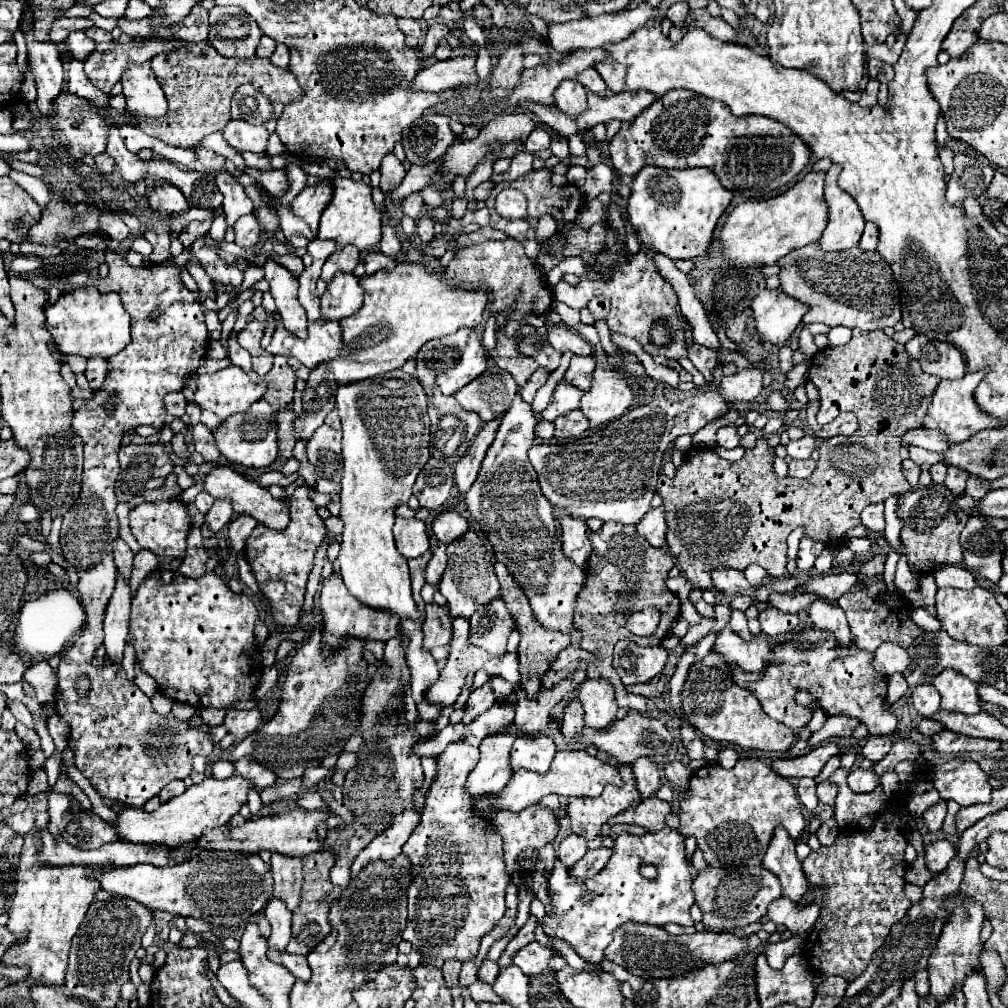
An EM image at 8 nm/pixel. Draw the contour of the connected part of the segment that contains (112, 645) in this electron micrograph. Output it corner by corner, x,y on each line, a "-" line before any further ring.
118,578
116,590
108,602
106,616
104,616
104,646
110,660
114,660
116,666
122,664
122,652
126,644
128,634
128,622
130,622
130,586
128,580

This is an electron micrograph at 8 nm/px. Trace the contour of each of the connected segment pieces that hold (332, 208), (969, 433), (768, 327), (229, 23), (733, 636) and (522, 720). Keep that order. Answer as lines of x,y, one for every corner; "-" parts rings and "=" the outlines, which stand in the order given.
336,178
334,180
334,198
330,206
324,210
320,218
320,232
318,238
334,240
340,248
354,244
360,250
372,248
380,242
380,210
372,202
372,190
366,182
354,182
350,178
=
980,370
980,372
974,372
974,374
966,374
964,378
960,380
942,380
938,384
938,390
934,392
934,398
932,398
932,406
926,414
926,422
924,426
926,428
938,428
942,430
944,434
948,434
948,438
954,438
954,442
966,442
970,440
976,432
984,430
984,428
998,428
1002,426
1002,422
986,412
980,410
980,406
976,404
974,400
974,390
976,386
980,384
980,380
988,374
990,370
=
764,288
754,298
752,310
760,338
782,346
802,322
802,316
810,310
810,306
788,296
780,288
=
214,6
210,10
210,44
226,58
250,60
262,30
238,6
=
730,626
718,632
712,650
722,654
724,660
736,662
746,672
758,672
766,668
770,660
770,642
766,640
766,636
742,640
=
576,670
572,674
572,678
560,680
552,688
540,686
540,692
538,692
536,698
528,698
528,694
520,688
518,690
518,702
516,702
516,718
514,718
514,724
518,726
518,732
520,734
530,734
530,736
542,734
542,730
548,724
550,710
562,698
566,698
570,692
574,692
578,688
578,684
582,684
584,680
588,680
586,670

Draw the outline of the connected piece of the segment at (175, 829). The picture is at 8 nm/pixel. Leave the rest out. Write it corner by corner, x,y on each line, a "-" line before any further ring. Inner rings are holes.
234,774
226,780
218,780
214,776
204,778
200,784
192,784
184,794
172,798
162,804
154,812
146,812
140,808
124,808
118,812
118,834
134,844
168,844
180,846
190,842
194,834
202,834
204,828
216,828
228,824
228,820
240,812
240,806
246,804
246,796
254,788
254,784
240,774

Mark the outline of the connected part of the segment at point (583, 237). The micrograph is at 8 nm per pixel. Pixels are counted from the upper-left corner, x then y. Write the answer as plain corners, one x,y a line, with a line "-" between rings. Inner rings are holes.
536,170
536,172
526,174
520,180
508,182
508,186
524,192
524,196
528,198
528,216
530,218
540,218
540,216
548,214
556,220
556,238
560,238
564,244
562,254
549,256
545,249
541,248
537,257
540,270
548,272
550,268
560,264
566,256
580,256
588,264
588,270
580,276
578,286
558,284
554,288
554,298
568,304
574,310
582,310
594,296
608,296
612,300
612,312
608,312
608,318
606,318
606,324
610,326
610,330
636,338
650,356
664,354
666,358
688,358
688,354
686,354
688,346
686,346
684,336
678,334
680,332
678,328
676,328
676,342
672,346
660,350
650,342
650,324
654,320
676,318
678,322
682,322
682,320
686,322
686,318
680,312
676,292
656,270
654,260
644,250
640,250
638,254
630,254
628,246
624,242
616,240
610,224
606,224
606,222
596,224
594,232
584,232
582,226
576,222
578,212
584,204
582,192
572,184
554,186
550,178
552,178
552,170

